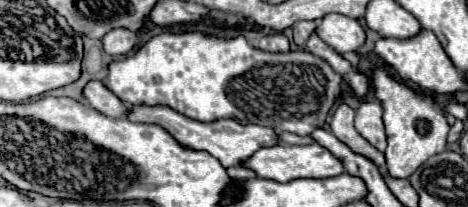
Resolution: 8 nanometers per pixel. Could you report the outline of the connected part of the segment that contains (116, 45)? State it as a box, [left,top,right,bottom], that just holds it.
[103,29,137,55]

